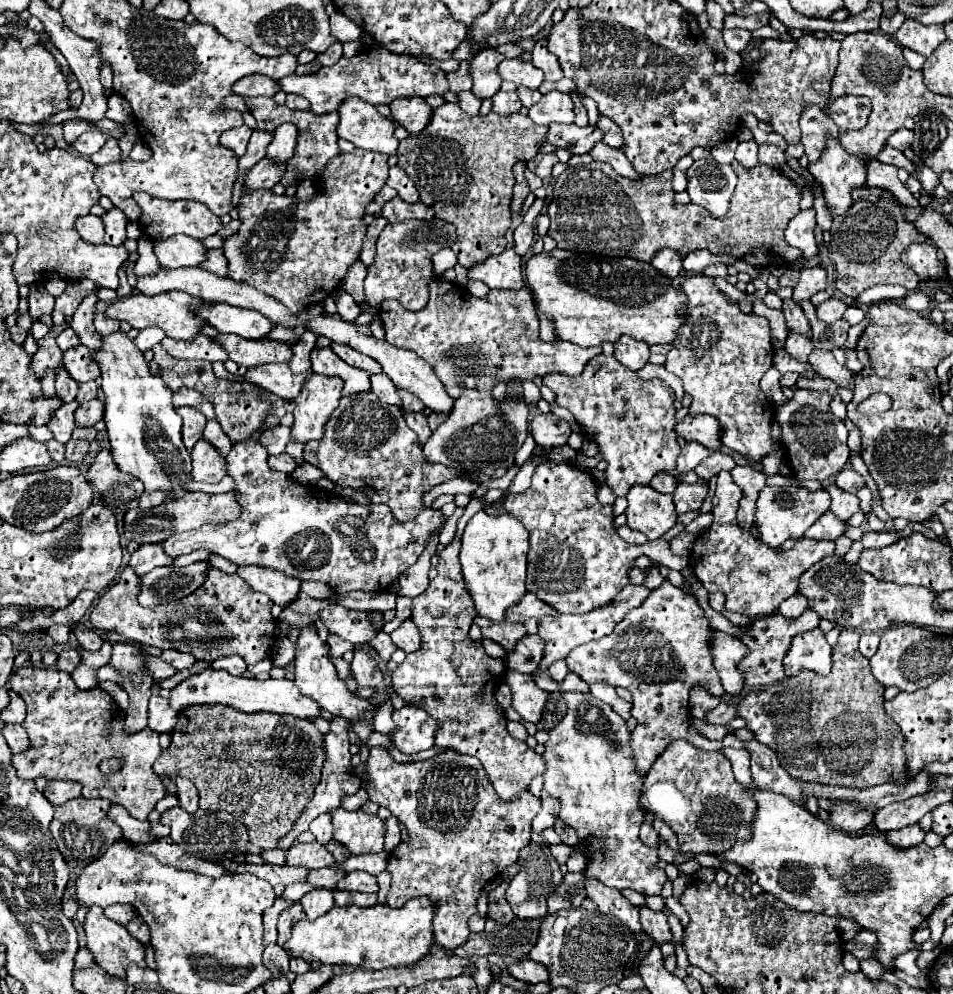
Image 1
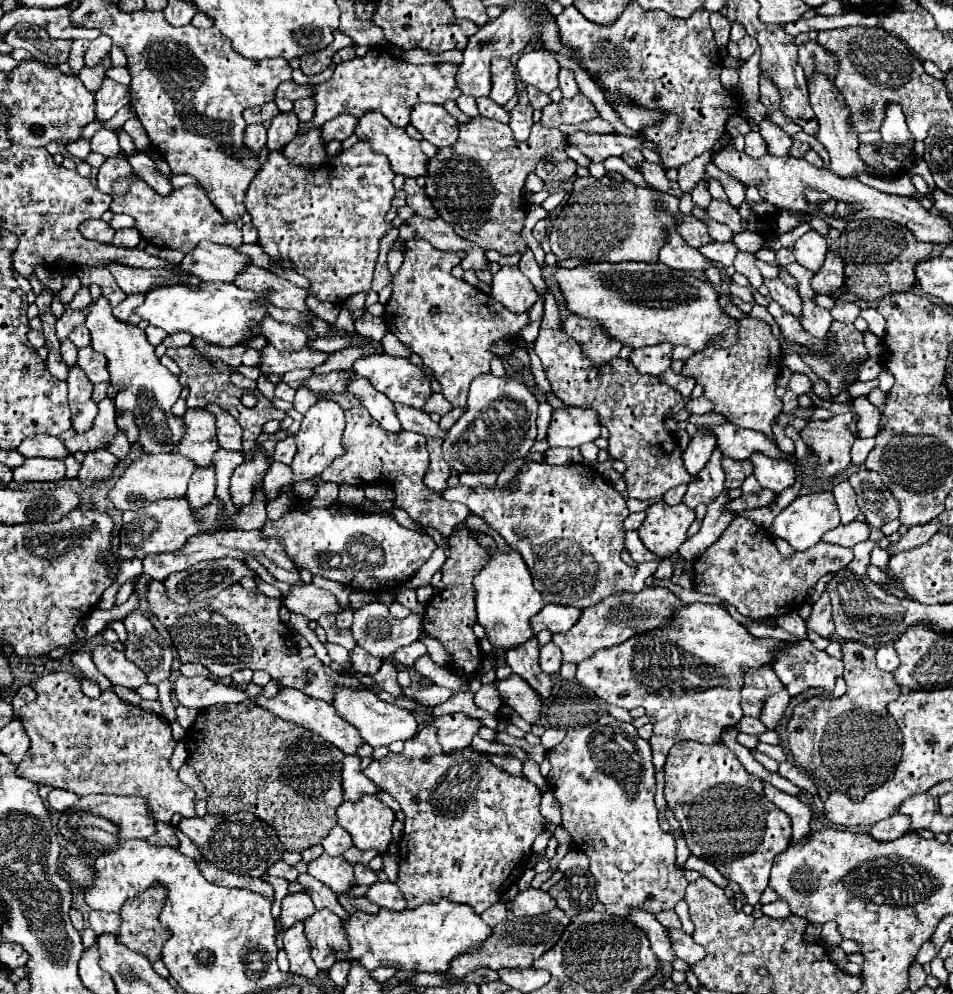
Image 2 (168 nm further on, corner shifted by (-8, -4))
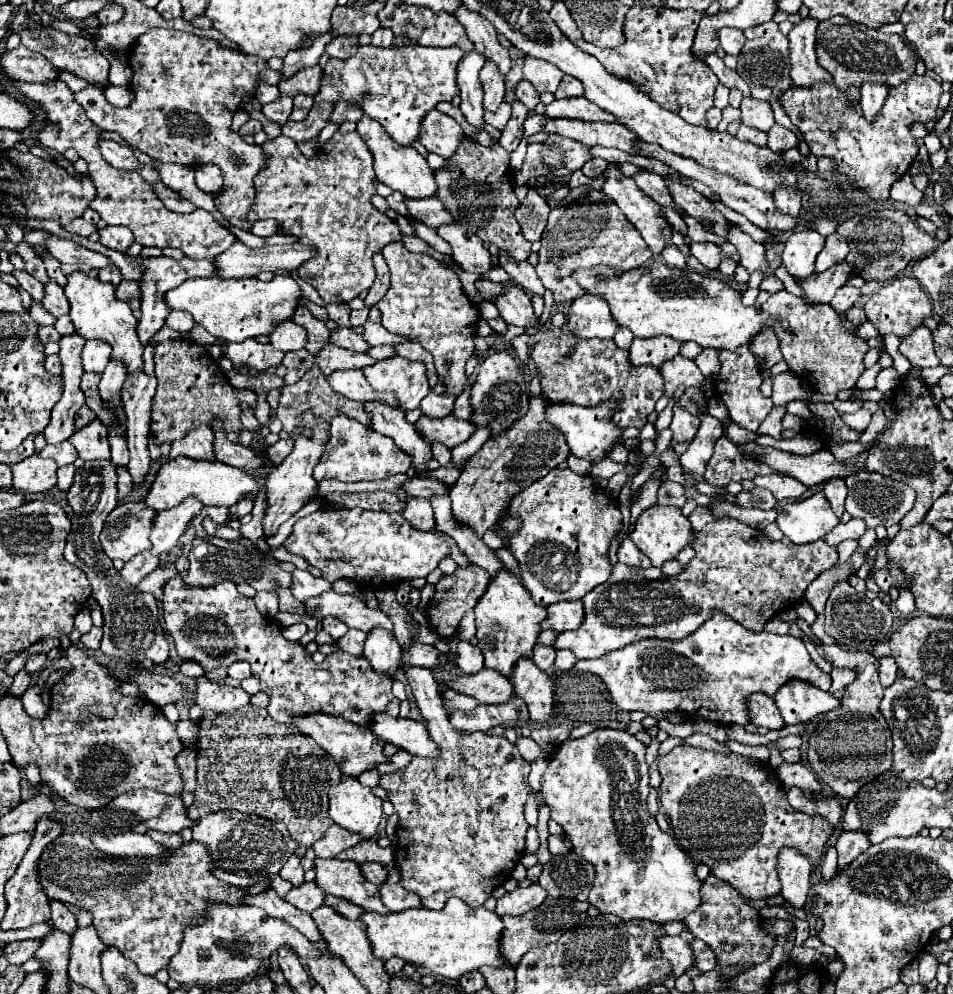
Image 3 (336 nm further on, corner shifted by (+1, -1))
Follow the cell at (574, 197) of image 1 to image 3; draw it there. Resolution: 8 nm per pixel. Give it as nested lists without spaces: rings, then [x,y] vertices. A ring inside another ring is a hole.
[[[584,197],[578,203],[554,207],[550,211],[538,255],[540,261],[536,265],[536,273],[542,285],[554,293],[554,301],[572,301],[584,295],[584,291],[580,291],[580,285],[570,279],[572,271],[580,267],[594,267],[602,263],[614,265],[618,271],[628,271],[642,267],[650,259],[650,251],[642,235],[632,223],[628,223],[626,215],[608,197],[606,201],[598,203]]]

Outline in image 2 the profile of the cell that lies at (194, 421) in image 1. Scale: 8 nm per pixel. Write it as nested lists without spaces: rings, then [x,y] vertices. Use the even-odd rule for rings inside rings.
[[[187,410],[185,434],[177,444],[177,452],[191,458],[197,466],[211,466],[213,454],[219,450],[215,436],[215,418],[207,410]]]

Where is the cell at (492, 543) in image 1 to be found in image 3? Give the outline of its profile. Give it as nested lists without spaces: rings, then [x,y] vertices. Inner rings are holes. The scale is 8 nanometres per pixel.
[[[502,567],[490,579],[484,595],[478,599],[474,607],[474,613],[476,613],[476,629],[478,629],[476,639],[480,651],[486,657],[486,667],[492,667],[508,677],[512,673],[514,663],[520,657],[532,657],[536,635],[540,633],[540,621],[546,617],[546,609],[532,603],[518,575]]]

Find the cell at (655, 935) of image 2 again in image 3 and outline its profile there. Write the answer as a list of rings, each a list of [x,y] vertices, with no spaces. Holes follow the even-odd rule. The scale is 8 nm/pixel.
[[[670,935],[658,937],[658,949],[660,949],[662,957],[672,963],[674,977],[680,977],[694,963],[690,945],[686,941],[682,941],[680,937],[670,937]]]

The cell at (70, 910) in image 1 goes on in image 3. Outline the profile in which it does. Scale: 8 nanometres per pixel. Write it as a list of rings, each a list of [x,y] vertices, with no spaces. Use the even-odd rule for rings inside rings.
[[[50,901],[50,911],[52,911],[50,921],[52,921],[52,925],[58,927],[60,931],[72,935],[72,933],[78,929],[78,927],[76,927],[76,917],[74,917],[74,913],[72,913],[64,903],[60,903],[60,901]]]

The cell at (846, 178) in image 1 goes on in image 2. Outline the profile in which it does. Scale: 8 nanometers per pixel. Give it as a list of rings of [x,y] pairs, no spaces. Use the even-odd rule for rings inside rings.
[[[813,74],[813,78],[809,78],[807,82],[809,88],[809,102],[811,108],[819,120],[819,132],[815,134],[815,138],[825,146],[825,150],[829,152],[831,158],[831,172],[835,172],[841,178],[851,178],[851,174],[855,170],[865,172],[865,164],[861,162],[859,154],[857,154],[857,134],[849,132],[849,118],[851,118],[851,110],[849,106],[845,106],[845,100],[841,98],[841,92],[837,90],[835,82],[825,78],[825,74]]]

